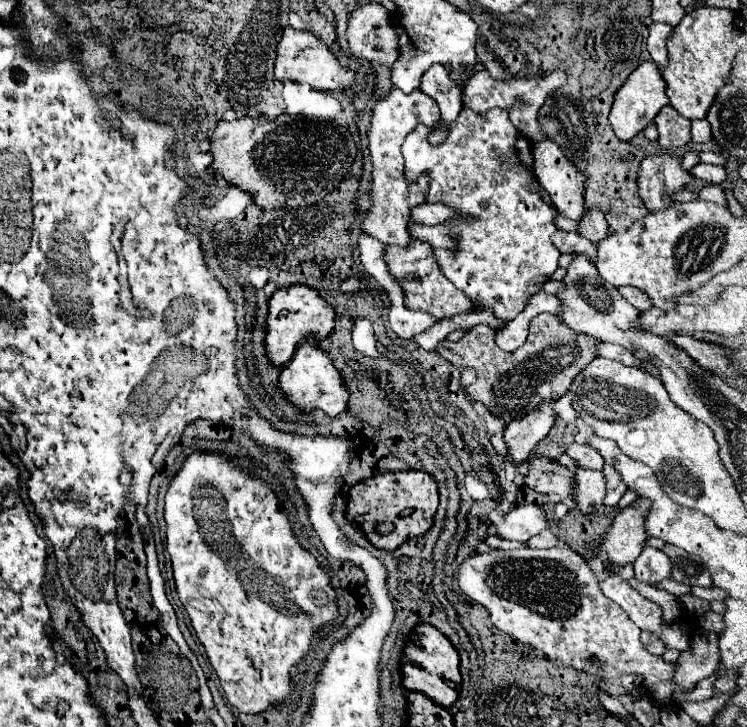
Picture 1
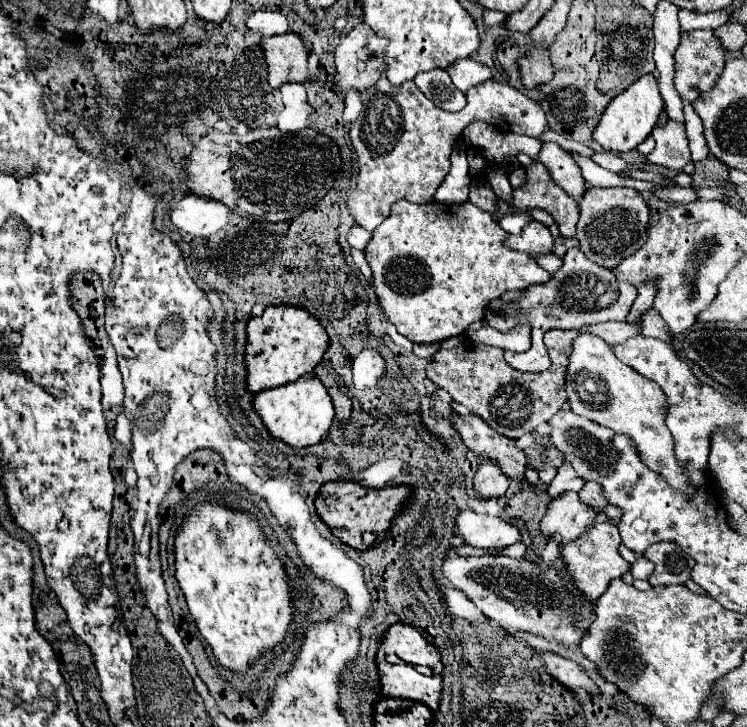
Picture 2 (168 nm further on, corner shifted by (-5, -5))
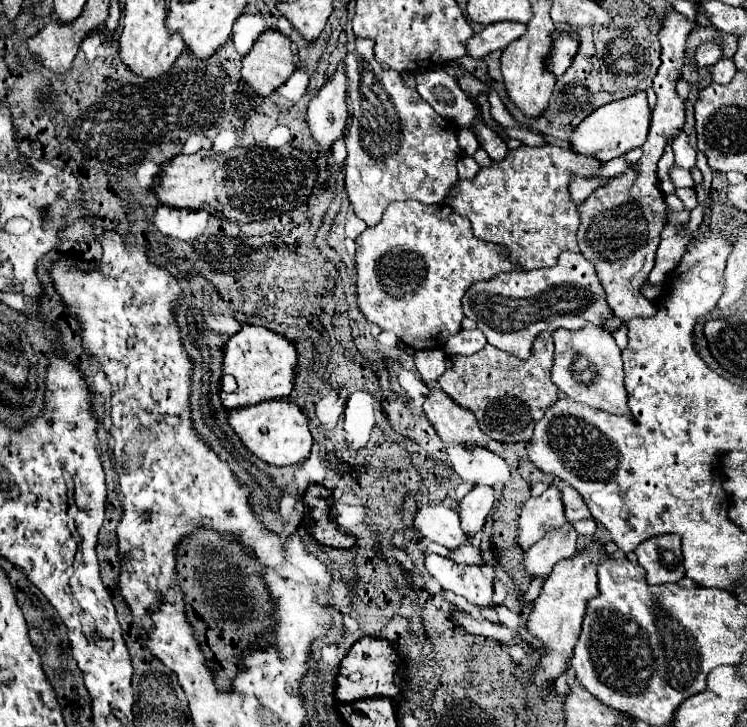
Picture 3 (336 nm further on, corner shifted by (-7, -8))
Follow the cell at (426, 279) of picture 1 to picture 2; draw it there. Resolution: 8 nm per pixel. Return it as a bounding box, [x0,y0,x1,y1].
[365,201,553,343]

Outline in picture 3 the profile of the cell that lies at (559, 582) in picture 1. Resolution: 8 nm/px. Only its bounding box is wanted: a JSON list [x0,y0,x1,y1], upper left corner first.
[425,554,493,606]

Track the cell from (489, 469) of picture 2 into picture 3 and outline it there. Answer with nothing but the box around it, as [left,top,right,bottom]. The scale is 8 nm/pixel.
[459,486,495,536]

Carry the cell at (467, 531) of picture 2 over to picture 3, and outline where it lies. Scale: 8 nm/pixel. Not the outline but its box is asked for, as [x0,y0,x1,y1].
[413,506,473,548]

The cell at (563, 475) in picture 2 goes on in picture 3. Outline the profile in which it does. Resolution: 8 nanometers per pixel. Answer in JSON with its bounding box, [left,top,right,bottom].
[517,486,565,552]

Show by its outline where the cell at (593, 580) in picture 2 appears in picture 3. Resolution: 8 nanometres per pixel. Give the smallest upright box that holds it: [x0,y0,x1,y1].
[527,544,607,694]

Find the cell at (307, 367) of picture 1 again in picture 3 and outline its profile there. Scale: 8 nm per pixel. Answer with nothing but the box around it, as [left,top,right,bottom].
[227,400,313,466]

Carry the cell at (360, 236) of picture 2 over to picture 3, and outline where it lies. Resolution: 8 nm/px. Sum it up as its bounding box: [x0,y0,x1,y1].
[345,212,365,240]

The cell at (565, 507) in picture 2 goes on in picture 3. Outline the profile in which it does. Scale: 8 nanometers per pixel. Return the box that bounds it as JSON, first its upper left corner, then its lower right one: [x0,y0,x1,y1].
[523,522,577,580]

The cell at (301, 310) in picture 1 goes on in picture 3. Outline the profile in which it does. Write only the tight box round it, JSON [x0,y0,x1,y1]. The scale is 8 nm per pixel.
[221,326,297,410]

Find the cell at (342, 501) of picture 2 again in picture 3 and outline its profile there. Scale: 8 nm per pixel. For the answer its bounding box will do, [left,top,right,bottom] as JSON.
[303,484,355,548]

